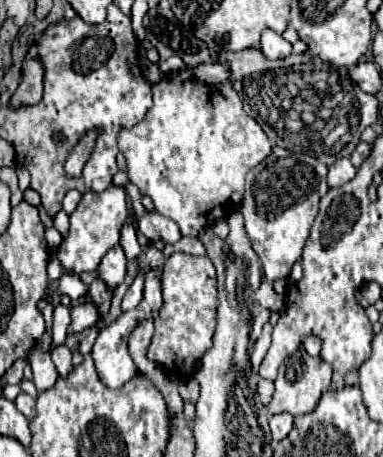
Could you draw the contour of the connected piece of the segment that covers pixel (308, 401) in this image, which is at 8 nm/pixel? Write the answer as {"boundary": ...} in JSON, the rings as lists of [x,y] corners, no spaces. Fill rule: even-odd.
{"boundary":[[[304,349],[294,351],[282,365],[276,377],[276,395],[272,397],[272,403],[268,407],[268,413],[282,413],[282,411],[290,411],[292,415],[302,415],[302,413],[310,413],[320,395],[330,387],[332,381],[332,369],[330,365],[326,365],[326,361],[322,361],[322,357],[312,357],[308,355]]]}

